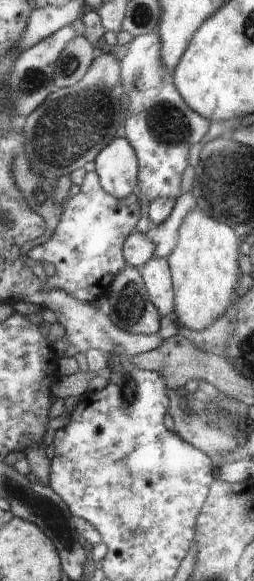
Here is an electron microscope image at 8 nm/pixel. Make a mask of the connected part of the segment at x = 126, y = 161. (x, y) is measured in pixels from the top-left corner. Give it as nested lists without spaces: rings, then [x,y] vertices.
[[[116,138],[98,155],[96,173],[110,195],[126,199],[135,192],[140,174],[139,158],[127,138]]]

